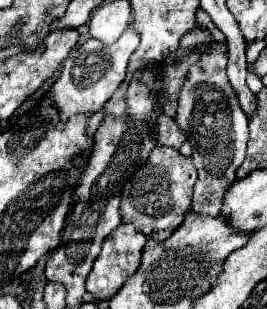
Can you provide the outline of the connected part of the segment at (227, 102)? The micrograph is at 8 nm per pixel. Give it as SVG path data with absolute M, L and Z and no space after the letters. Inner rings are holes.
M212 42L208 52L202 54L202 58L192 66L192 70L188 70L188 80L182 86L176 112L178 126L184 130L186 138L194 146L192 160L198 170L192 210L210 216L220 214L222 198L236 180L236 170L244 162L248 142L248 116L240 108L236 92L228 82L226 64L226 46Z

